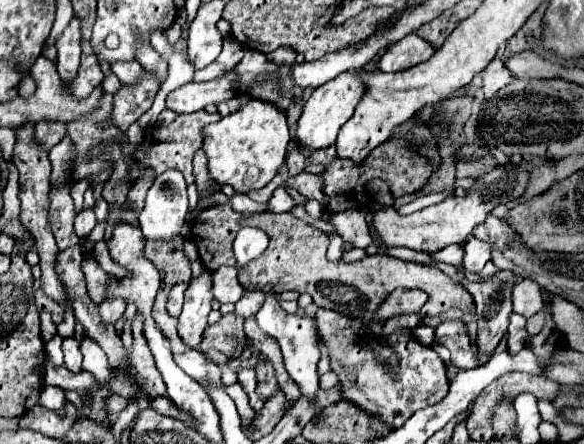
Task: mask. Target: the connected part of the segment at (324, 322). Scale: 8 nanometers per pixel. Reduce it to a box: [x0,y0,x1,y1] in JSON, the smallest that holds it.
[317,290,449,428]

